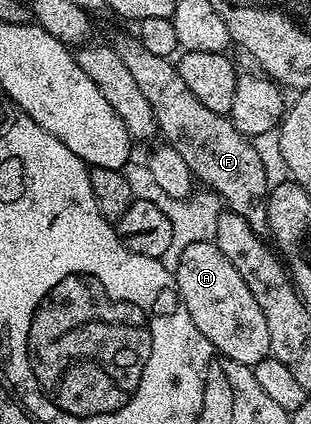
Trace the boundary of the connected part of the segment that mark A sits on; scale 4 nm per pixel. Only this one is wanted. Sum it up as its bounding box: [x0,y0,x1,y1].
[174,242,270,366]

